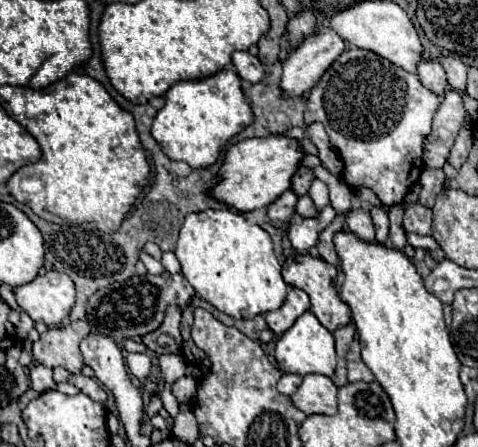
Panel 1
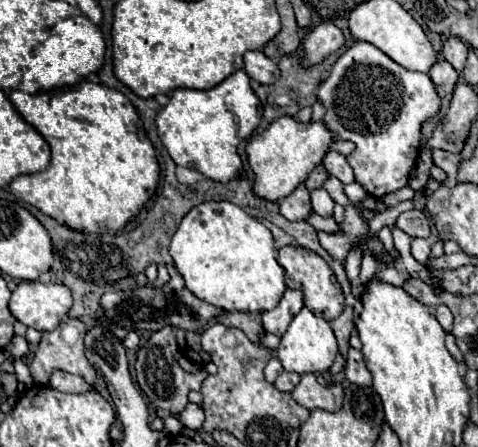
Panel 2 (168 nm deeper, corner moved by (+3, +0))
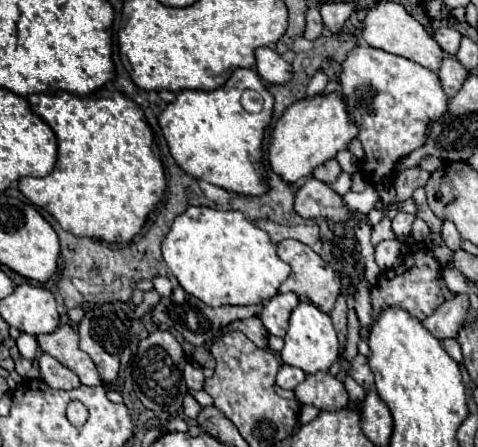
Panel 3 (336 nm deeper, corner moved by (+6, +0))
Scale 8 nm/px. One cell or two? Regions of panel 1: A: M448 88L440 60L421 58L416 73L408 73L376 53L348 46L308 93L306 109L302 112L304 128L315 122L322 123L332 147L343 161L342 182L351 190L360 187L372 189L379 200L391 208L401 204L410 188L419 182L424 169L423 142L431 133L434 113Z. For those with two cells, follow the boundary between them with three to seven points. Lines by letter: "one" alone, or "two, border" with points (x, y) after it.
A: two, border (416, 73), (418, 80), (440, 97)

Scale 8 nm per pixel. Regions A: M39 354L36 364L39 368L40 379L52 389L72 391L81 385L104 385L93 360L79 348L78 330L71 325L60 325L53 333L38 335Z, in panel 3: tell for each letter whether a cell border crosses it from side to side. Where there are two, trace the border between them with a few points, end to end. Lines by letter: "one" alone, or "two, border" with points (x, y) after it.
A: two, border (39, 352), (50, 354), (70, 368), (78, 376), (82, 384)

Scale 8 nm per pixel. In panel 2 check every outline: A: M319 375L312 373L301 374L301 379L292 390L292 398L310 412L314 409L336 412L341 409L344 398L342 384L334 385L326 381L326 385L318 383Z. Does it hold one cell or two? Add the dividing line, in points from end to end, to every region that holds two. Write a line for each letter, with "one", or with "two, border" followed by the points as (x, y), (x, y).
A: one

